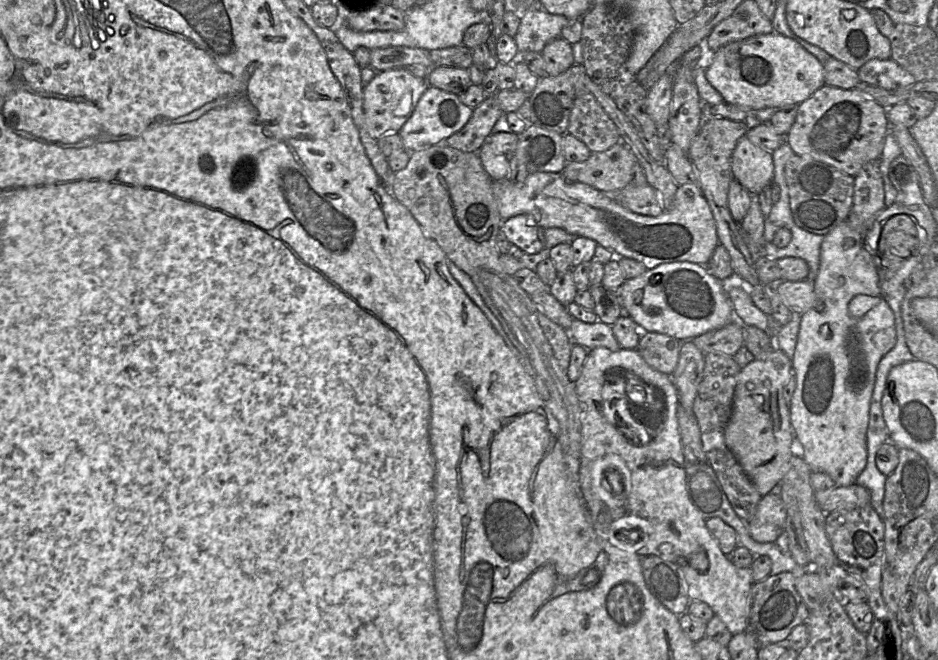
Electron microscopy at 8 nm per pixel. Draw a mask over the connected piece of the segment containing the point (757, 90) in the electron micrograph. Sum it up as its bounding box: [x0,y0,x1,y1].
[705,32,825,111]

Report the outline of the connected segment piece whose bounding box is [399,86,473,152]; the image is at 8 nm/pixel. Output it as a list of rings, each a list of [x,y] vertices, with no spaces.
[[[428,86],[420,97],[411,116],[399,131],[404,149],[408,152],[415,152],[438,143],[443,143],[467,123],[472,111],[473,109],[459,100],[458,95],[434,86]]]

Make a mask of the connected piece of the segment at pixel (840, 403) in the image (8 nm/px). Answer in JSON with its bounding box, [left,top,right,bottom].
[789,220,896,486]

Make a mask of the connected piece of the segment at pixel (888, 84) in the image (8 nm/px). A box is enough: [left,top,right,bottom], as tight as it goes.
[857,58,917,90]

